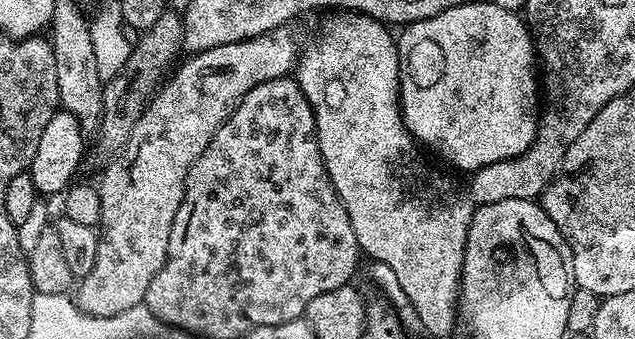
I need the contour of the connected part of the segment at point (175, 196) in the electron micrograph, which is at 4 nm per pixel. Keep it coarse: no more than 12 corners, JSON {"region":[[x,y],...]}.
{"region":[[286,26],[212,46],[161,81],[97,181],[82,312],[145,301],[186,176],[260,82]]}

